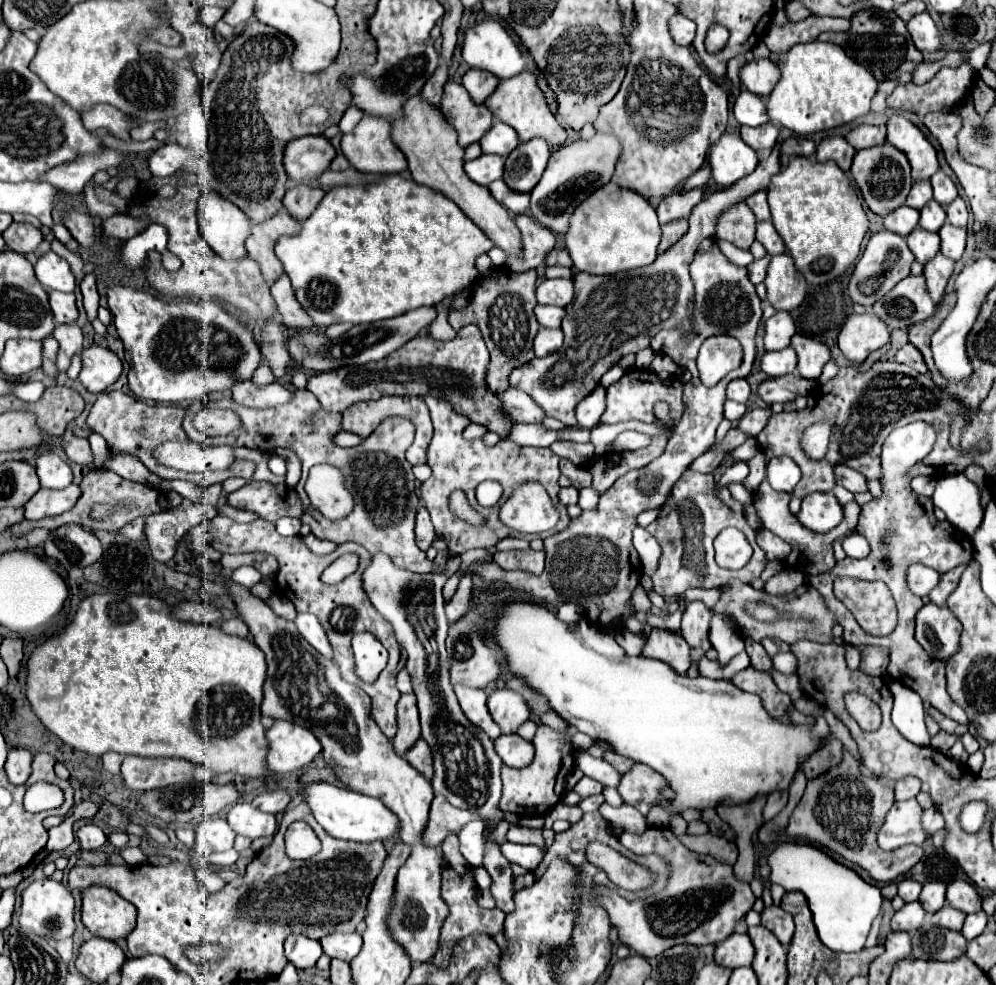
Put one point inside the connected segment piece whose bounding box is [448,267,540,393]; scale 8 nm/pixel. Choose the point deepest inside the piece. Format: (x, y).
(502, 305)

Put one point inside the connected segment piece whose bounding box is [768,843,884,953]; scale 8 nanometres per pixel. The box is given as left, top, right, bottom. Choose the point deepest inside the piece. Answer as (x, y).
(846, 906)

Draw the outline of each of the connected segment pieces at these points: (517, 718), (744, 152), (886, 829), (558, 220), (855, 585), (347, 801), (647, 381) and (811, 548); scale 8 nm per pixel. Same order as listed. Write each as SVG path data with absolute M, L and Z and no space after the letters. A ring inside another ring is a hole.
M508 687L490 691L488 709L492 719L500 725L502 733L514 733L530 715L530 709L524 697L510 691Z
M724 133L708 149L708 163L712 167L714 181L720 187L728 187L734 181L752 173L758 165L756 151L742 141L742 137Z
M916 799L894 803L878 831L880 849L892 851L904 845L922 845L926 833L922 831L920 815L922 807Z
M596 133L592 139L578 139L570 145L556 149L550 155L548 167L546 167L540 183L530 193L532 195L532 199L530 199L532 217L556 233L566 233L568 221L570 221L570 215L574 213L574 209L586 197L590 197L596 189L610 183L618 157L620 157L620 141L616 141L616 137L612 137L608 133Z
M836 577L834 585L836 597L852 611L866 633L888 635L896 629L896 603L884 582Z
M312 783L306 787L304 793L306 803L312 809L312 815L316 821L326 829L336 839L346 839L346 841L358 841L358 843L372 843L372 841L394 841L400 831L400 819L382 805L380 799L354 793L348 789L338 789L328 783Z
M646 369L626 371L618 383L614 383L606 389L606 411L600 419L600 423L610 425L610 423L620 423L620 421L632 421L632 419L642 421L642 423L656 423L658 419L652 413L652 405L656 401L666 401L670 405L672 421L680 421L680 417L684 415L682 387L684 387L684 383L678 377L670 377L668 381L662 381L662 379L658 379L656 373L646 371Z
M762 481L762 485L754 493L754 505L758 509L758 517L764 523L764 527L770 529L780 539L784 539L786 543L792 545L792 553L784 559L784 565L788 565L790 569L796 569L796 571L804 571L808 575L820 575L820 573L832 571L834 565L836 565L836 559L832 555L832 541L838 539L838 537L844 537L848 531L852 531L856 527L858 515L860 515L860 505L856 501L850 501L848 505L844 505L844 519L842 519L842 523L838 527L834 527L832 531L822 535L822 533L812 533L804 525L800 525L800 521L790 513L788 503L790 503L790 495L772 489L768 485L768 481Z

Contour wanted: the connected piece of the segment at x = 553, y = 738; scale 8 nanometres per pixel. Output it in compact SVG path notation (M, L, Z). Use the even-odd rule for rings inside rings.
M540 723L538 731L534 735L534 761L528 767L522 769L512 769L512 767L502 767L502 797L500 797L500 809L502 811L512 811L520 817L528 815L546 815L560 799L564 793L564 777L566 773L574 767L576 759L576 749L572 745L572 729L556 731L550 729L548 725Z

